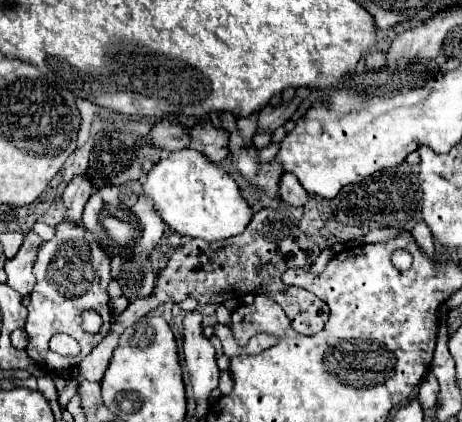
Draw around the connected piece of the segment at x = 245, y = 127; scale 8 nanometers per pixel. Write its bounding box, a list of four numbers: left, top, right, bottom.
[237,114,257,148]

